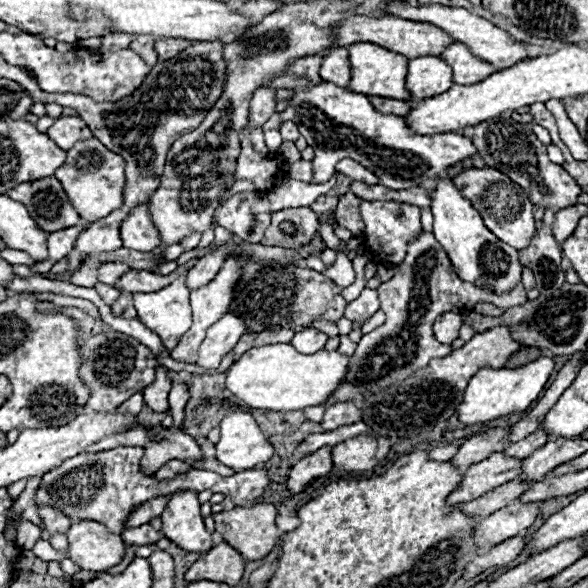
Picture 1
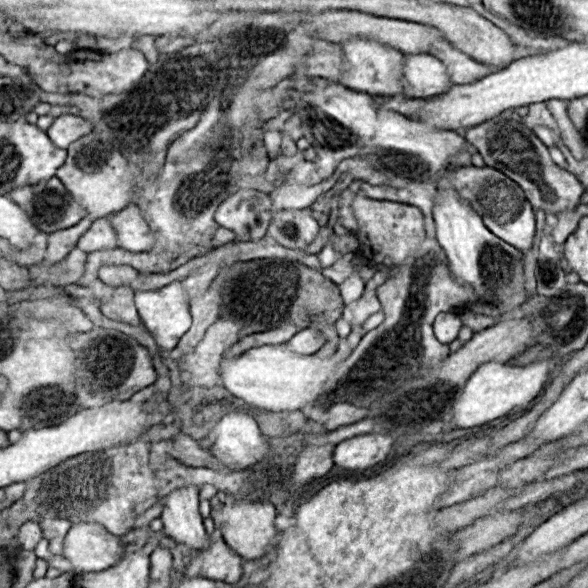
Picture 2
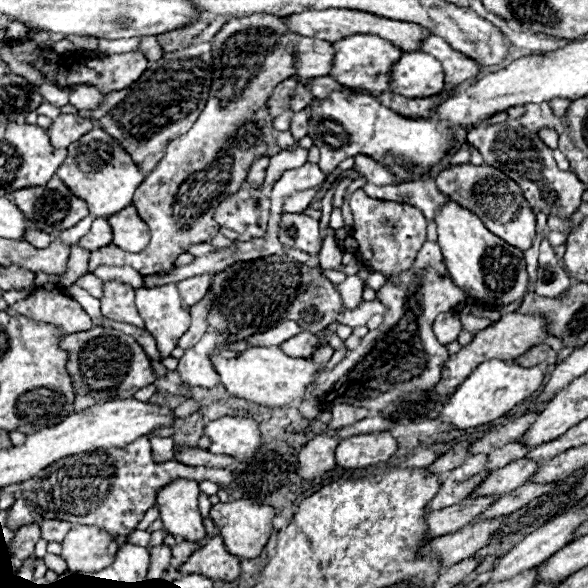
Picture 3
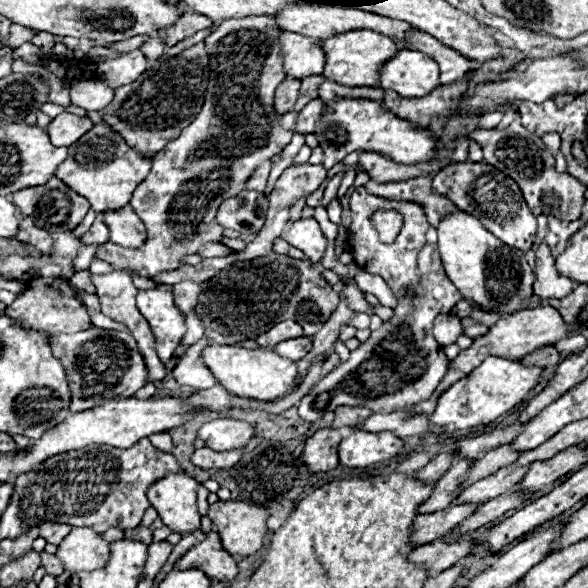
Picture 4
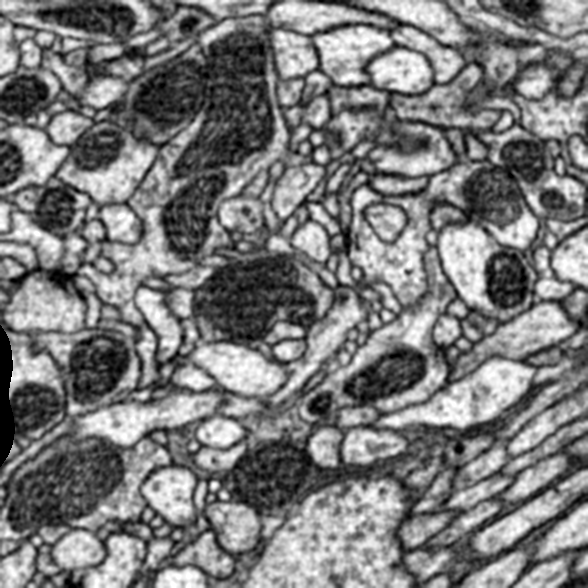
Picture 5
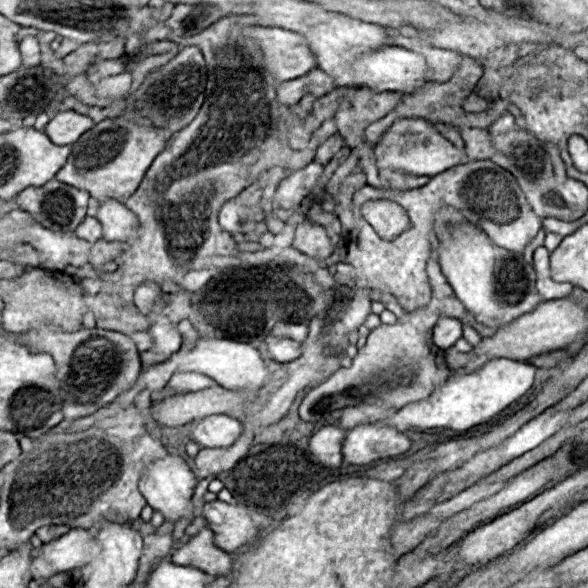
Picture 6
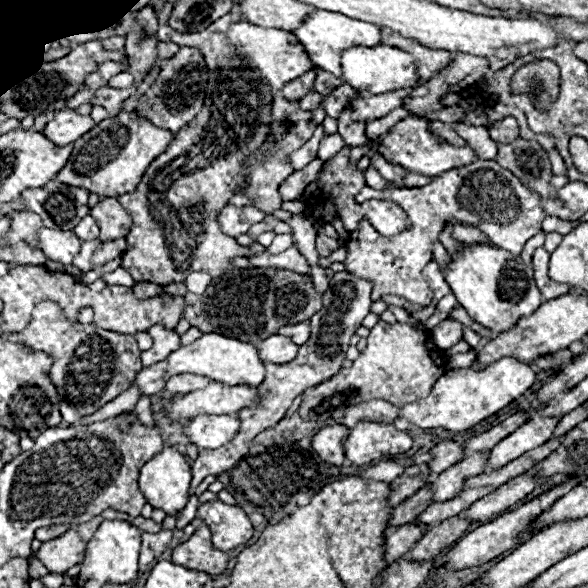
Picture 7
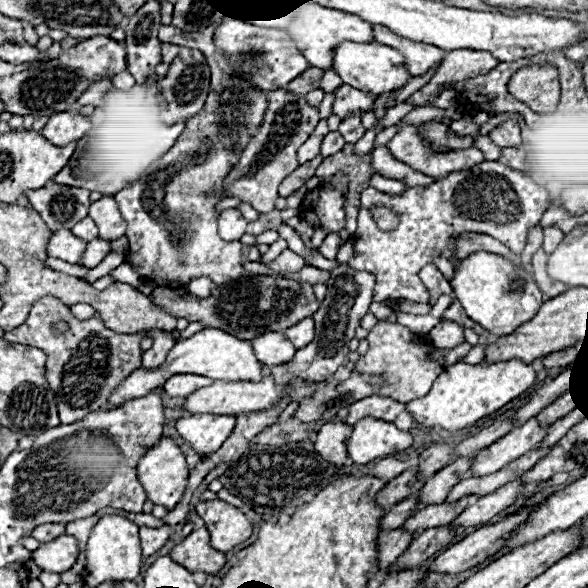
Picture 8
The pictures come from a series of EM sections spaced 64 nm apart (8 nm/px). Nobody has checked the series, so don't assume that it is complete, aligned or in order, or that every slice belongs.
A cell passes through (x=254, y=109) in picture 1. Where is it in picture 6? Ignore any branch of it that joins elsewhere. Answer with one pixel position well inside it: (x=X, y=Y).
(x=290, y=93)

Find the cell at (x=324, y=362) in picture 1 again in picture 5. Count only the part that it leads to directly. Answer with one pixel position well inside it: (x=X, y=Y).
(x=239, y=369)

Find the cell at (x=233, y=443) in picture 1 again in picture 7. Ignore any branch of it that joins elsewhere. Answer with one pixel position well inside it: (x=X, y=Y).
(x=207, y=432)

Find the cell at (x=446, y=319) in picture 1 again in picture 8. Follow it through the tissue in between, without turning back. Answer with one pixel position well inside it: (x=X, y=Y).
(x=447, y=335)

